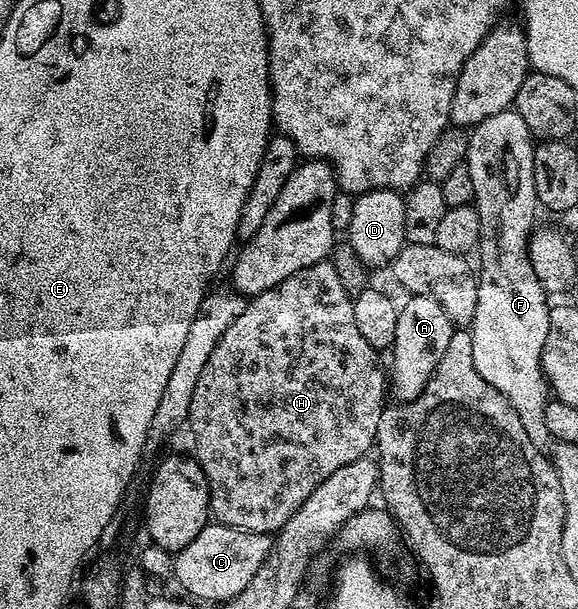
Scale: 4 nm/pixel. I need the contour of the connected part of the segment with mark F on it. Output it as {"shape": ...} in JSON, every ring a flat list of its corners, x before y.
{"shape":[[512,108,499,112,487,120,483,120,478,126,472,127,469,135,469,156,467,165,471,172,471,184,475,184,473,202,479,212,479,236,481,237,481,245,479,247,479,255,481,254,481,270,479,266,477,303,475,304,475,316,471,323,471,333,473,335,473,339,471,340,471,356,475,356,475,370,479,372,479,376,483,376,483,380,487,380,487,384,491,384,491,388,498,390,500,394,513,405,515,412,519,416,519,420,523,420,523,428,527,428,527,436,531,436,531,440,537,446,545,448,548,447,551,442,547,432,546,421,544,420,544,409,547,408,551,399,551,391,548,382,545,381,545,374,541,371,541,353,543,352,543,344,547,340,551,302,545,299,548,298,547,292,543,288,539,276,535,276,535,268,531,268,531,260,529,259,529,236,535,229,535,223,533,223,533,221,537,218,537,210,539,211,537,193,535,192,535,172,533,171,534,149,535,139,533,135,529,133,527,124,523,124,523,116,519,116,516,110]]}

